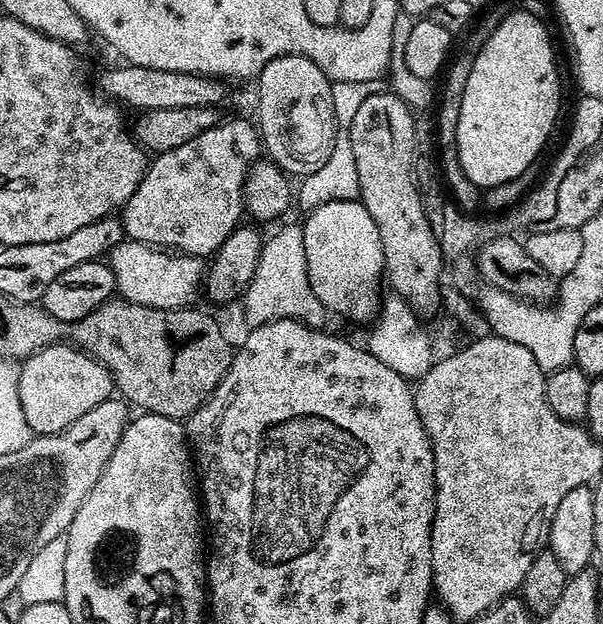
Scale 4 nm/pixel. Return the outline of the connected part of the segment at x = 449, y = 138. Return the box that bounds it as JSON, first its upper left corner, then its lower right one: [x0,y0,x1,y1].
[435,20,535,211]

